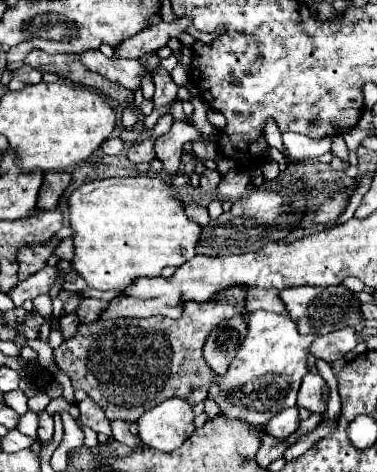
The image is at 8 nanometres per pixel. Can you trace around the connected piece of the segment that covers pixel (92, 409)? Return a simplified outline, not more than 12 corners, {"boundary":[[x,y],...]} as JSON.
{"boundary":[[87,397],[77,403],[81,425],[111,435],[109,419]]}

